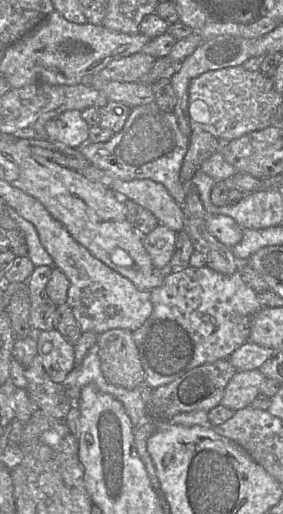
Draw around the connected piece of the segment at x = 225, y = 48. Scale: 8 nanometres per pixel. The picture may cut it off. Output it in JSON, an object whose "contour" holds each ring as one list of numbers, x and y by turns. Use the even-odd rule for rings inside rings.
{"contour":[[219,35,203,41,191,55,181,62,178,71,171,77,171,84,176,96,174,113,177,117,179,128,185,136,190,137,191,134,188,119,188,88,190,82,207,71,243,65,251,57,251,43,253,41,239,36]]}

